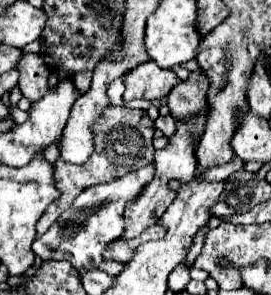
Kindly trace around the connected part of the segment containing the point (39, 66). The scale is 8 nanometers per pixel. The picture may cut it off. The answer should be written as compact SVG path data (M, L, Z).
M22 53L20 63L16 65L20 77L18 87L24 97L28 97L32 103L38 101L48 91L48 69L44 67L44 61L38 53Z

